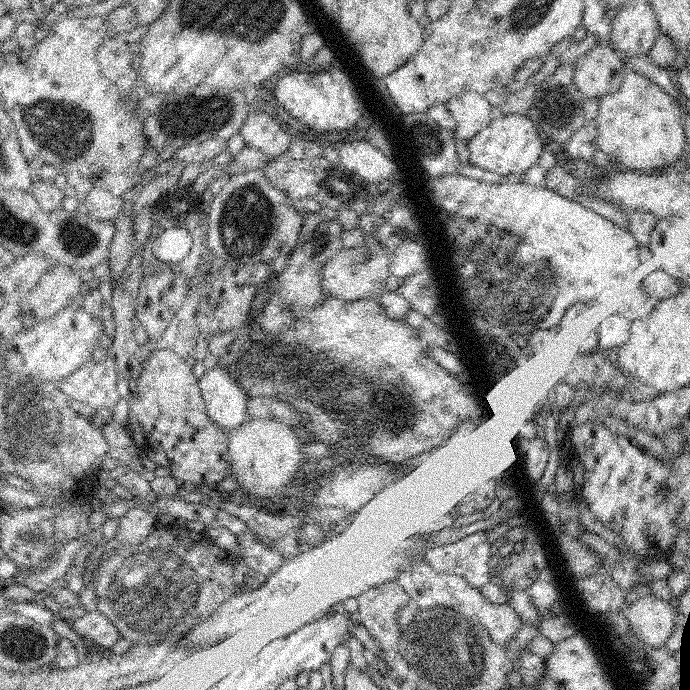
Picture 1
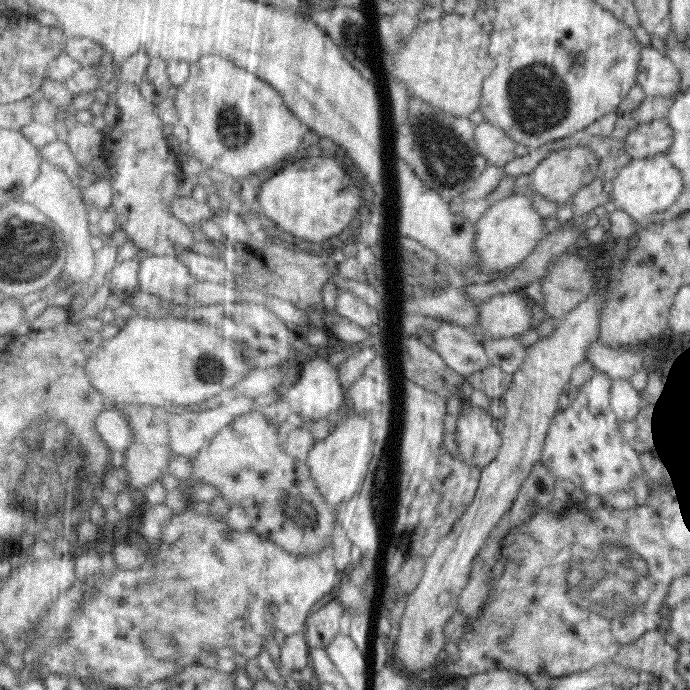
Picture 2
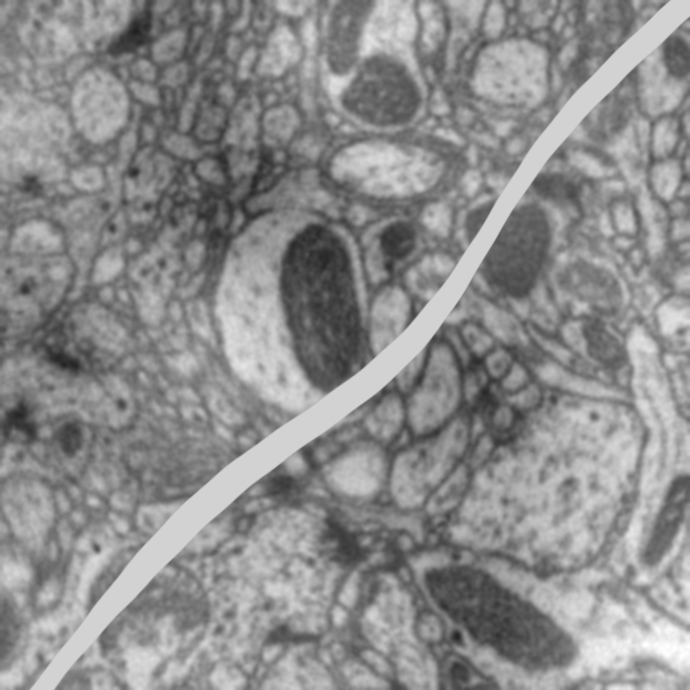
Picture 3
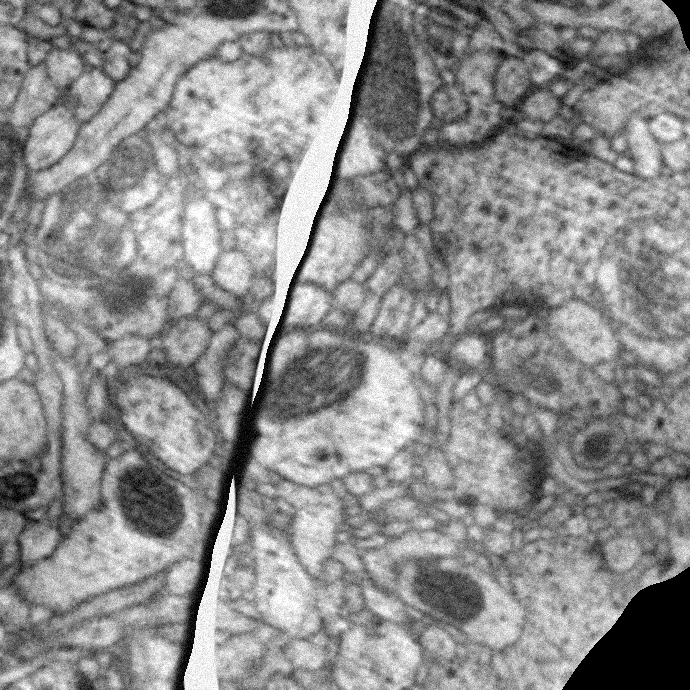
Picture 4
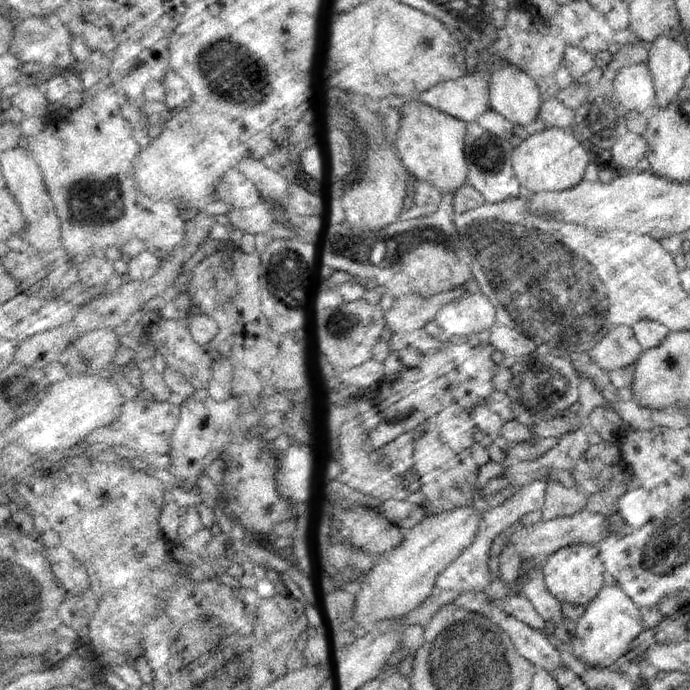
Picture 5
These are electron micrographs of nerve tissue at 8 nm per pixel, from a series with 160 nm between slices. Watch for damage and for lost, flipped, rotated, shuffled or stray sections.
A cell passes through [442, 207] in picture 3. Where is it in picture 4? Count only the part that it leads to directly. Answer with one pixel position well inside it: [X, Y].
[183, 341]

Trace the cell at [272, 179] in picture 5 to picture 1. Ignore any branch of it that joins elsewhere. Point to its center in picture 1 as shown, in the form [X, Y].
[261, 132]

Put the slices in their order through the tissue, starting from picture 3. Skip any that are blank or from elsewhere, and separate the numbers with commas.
3, 4, 2, 1, 5

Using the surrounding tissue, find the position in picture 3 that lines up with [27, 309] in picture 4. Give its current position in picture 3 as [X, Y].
[577, 198]

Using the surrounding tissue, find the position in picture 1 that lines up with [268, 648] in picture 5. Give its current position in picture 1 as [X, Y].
[206, 572]

